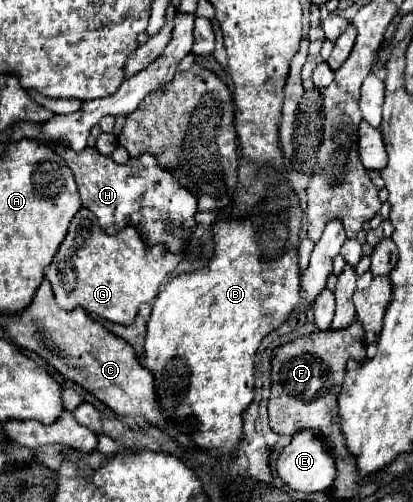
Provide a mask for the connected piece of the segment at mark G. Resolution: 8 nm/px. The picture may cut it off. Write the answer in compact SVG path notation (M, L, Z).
M80 209L68 229L68 235L64 237L64 243L56 251L56 259L44 269L46 279L52 283L56 301L62 309L74 309L82 307L86 313L94 317L102 317L106 321L114 321L120 325L130 325L134 317L140 311L142 303L150 303L156 295L162 283L168 279L168 275L178 267L178 263L184 259L184 249L182 251L168 251L162 245L148 245L146 239L140 235L138 227L124 227L116 235L106 235L92 211Z

